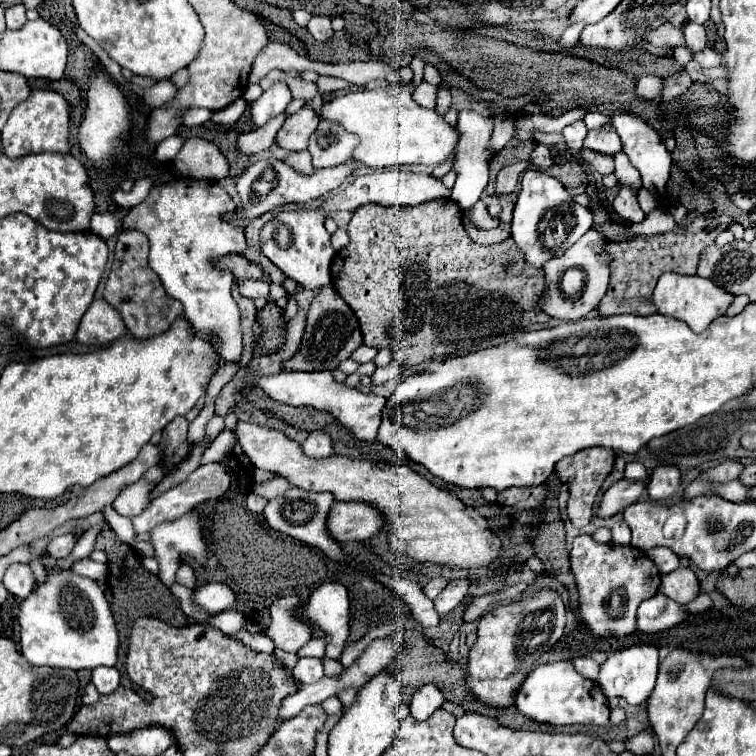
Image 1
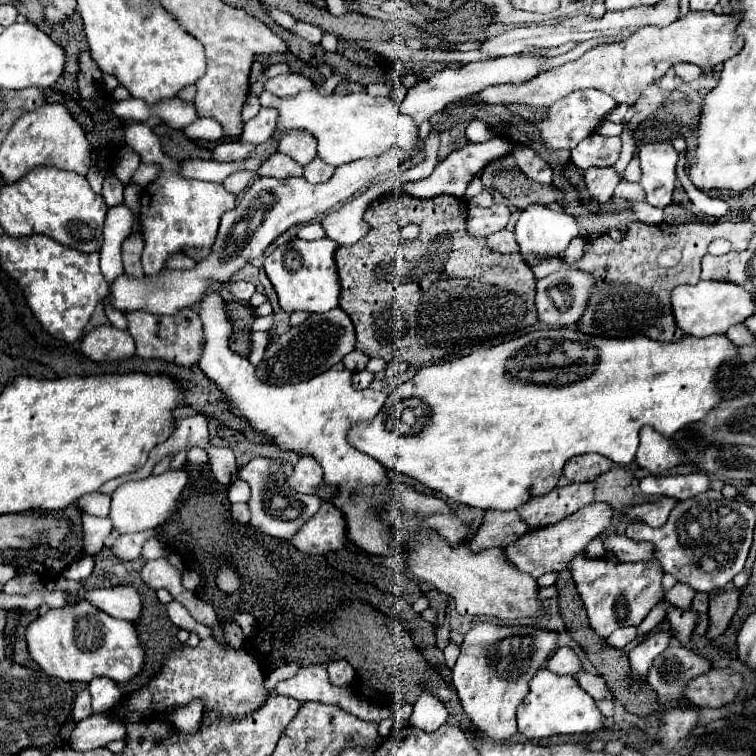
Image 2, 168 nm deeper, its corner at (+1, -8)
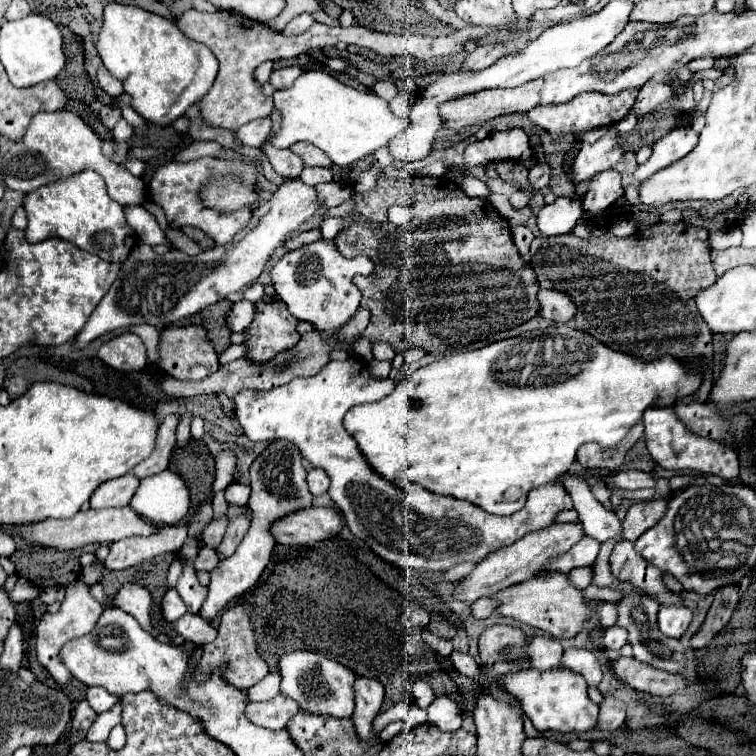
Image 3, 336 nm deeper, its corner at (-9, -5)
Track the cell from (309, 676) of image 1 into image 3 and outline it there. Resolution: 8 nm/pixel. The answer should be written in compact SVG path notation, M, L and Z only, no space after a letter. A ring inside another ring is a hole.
M296 650L280 660L280 674L282 674L282 688L280 692L298 702L300 710L314 712L314 714L328 714L336 718L352 716L354 712L354 690L352 684L356 680L354 672L346 666L326 658L324 654Z

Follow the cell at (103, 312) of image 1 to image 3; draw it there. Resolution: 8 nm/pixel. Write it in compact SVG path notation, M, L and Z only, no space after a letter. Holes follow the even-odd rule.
M120 334L116 338L106 340L100 350L98 356L104 364L108 364L114 370L124 370L124 372L132 372L132 370L142 370L148 364L146 358L146 346L144 342L132 334Z

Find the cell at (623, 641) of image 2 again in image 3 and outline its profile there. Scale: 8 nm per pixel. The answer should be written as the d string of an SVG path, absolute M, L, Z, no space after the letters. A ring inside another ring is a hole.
M612 626L604 632L604 646L612 652L618 652L626 642L628 642L628 634L626 634L626 630L622 630L618 626Z

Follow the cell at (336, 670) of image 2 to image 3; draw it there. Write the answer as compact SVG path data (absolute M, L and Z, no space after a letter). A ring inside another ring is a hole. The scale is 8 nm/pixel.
M356 676L354 694L356 694L356 710L352 718L356 724L356 732L366 740L366 738L372 738L372 720L380 712L384 688L372 678Z

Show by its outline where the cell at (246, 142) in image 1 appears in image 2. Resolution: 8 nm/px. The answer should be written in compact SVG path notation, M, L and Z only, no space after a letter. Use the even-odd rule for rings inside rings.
M224 141L216 149L212 149L210 157L214 161L240 161L252 151L254 151L254 145L244 145L240 141Z

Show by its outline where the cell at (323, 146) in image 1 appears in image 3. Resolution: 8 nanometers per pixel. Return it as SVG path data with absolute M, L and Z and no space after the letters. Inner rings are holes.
M304 168L300 174L300 180L304 180L310 186L322 184L322 182L332 182L334 174L332 168Z

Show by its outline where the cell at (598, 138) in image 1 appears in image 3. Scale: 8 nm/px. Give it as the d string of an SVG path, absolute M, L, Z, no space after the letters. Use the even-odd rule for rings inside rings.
M610 126L598 142L582 144L582 148L574 160L574 166L572 166L572 174L574 174L576 182L588 180L598 172L610 170L622 158L622 154L624 154L624 150L618 144L618 130L614 126Z

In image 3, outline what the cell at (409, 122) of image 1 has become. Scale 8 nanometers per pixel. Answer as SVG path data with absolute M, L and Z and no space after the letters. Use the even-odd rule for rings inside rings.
M322 70L304 72L292 88L276 90L274 106L282 112L282 130L272 136L276 148L290 148L300 140L306 140L326 152L336 166L348 166L374 154L406 128L406 122L394 116L388 102L378 94L360 92Z

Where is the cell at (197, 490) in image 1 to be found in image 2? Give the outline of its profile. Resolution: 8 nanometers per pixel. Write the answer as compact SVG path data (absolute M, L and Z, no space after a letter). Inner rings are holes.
M150 531L120 535L116 539L116 543L112 545L114 557L118 557L120 561L134 561L134 559L138 559L142 555L142 545L144 545L144 541L148 537L150 537Z

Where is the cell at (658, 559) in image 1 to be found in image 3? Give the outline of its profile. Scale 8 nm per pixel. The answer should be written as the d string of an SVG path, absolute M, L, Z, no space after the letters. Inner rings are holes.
M572 474L562 476L562 482L564 482L564 488L568 490L568 494L572 496L572 502L578 512L578 518L584 526L584 532L600 542L606 542L606 540L622 542L620 518L612 510L606 510L594 498L594 494L590 492L590 486Z

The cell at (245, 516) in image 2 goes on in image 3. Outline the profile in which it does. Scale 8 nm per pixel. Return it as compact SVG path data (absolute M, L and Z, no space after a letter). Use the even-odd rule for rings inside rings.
M240 514L238 518L232 518L228 528L226 528L226 534L224 534L224 540L222 544L216 548L218 552L218 558L224 560L228 556L234 554L234 550L238 548L238 544L242 542L244 534L248 532L248 526L250 526L250 516L248 514Z

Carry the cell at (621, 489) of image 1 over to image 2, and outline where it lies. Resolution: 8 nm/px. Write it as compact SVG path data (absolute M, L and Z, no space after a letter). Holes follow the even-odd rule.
M592 503L560 523L548 525L544 529L536 529L534 533L526 533L516 541L512 541L505 548L506 561L510 561L516 569L524 573L530 573L534 579L538 579L548 571L562 573L570 569L574 557L584 551L588 541L600 537L604 531L610 529L610 523L612 523L612 507L608 503Z

